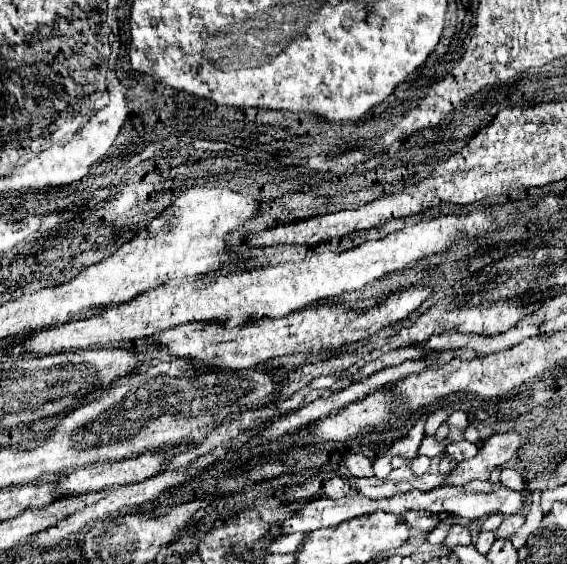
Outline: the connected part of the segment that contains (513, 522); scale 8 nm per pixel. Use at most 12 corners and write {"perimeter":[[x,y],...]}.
{"perimeter":[[522,514],[504,516],[494,532],[496,538],[510,538],[524,522]]}

